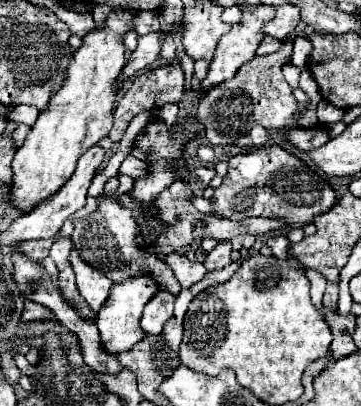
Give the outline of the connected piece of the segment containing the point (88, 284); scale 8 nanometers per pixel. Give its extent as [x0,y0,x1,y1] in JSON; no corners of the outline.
[70,249,112,313]

